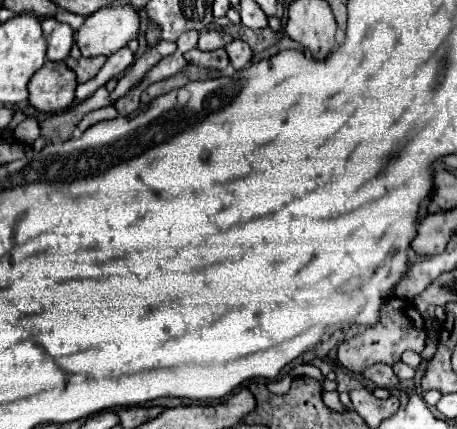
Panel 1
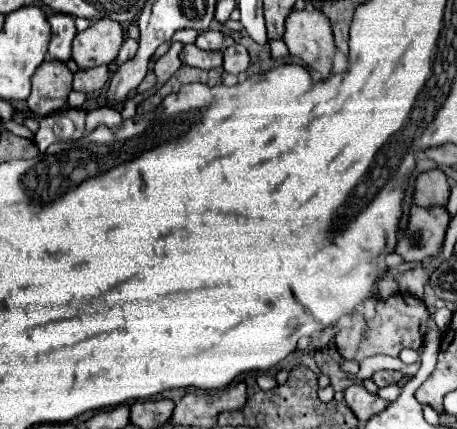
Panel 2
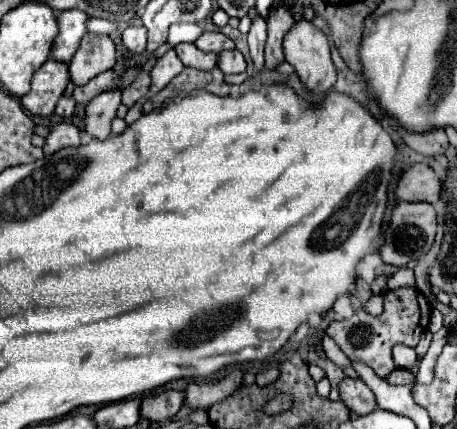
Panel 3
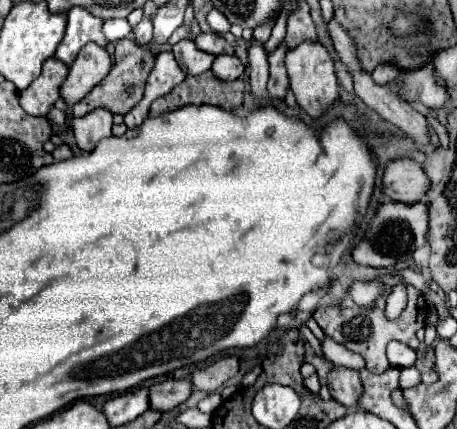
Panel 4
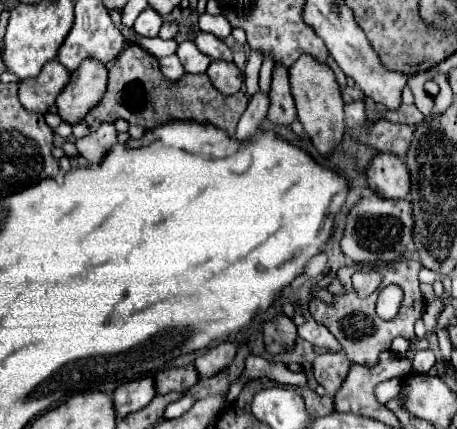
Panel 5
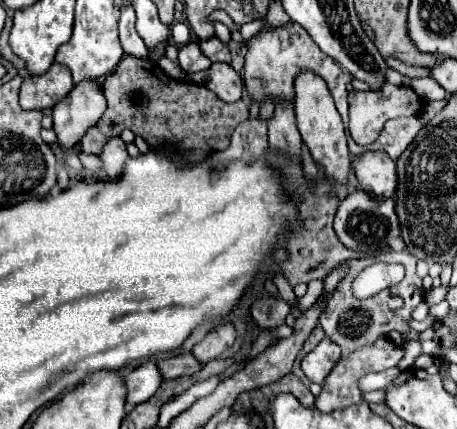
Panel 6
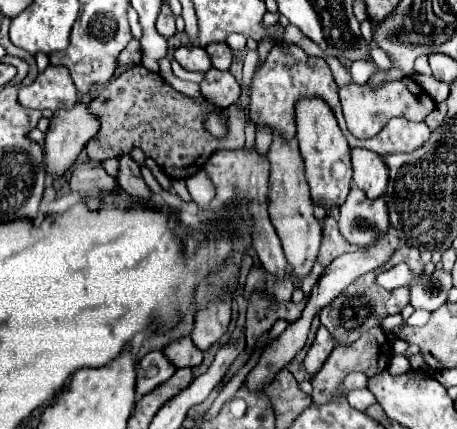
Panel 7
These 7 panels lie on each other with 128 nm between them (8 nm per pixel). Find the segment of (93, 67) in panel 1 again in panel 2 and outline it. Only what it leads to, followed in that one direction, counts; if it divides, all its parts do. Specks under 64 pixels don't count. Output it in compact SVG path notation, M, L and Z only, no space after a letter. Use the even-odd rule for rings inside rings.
M96 66L96 68L90 68L90 70L78 70L74 74L72 88L88 94L88 92L100 90L106 84L106 80L108 80L108 66Z

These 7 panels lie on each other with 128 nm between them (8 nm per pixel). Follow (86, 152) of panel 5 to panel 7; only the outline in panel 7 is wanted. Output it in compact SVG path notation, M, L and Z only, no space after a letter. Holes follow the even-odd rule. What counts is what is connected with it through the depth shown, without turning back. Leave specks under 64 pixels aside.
M122 156L120 158L120 174L118 174L118 184L120 184L120 188L128 194L128 196L132 196L132 198L136 198L136 200L144 200L144 202L148 202L150 198L152 198L152 192L150 192L150 188L144 184L144 180L142 180L142 174L140 174L140 166L130 158L130 156Z

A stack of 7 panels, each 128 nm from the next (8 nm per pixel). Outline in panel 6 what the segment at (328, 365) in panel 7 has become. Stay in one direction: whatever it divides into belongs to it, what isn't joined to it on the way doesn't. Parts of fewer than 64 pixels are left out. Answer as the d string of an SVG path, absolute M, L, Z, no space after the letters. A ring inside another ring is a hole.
M386 336L378 338L372 346L364 346L364 348L358 348L358 350L350 352L350 354L342 354L342 358L336 362L336 366L332 368L332 372L330 372L328 378L324 380L322 392L316 396L316 404L314 404L314 406L316 406L320 412L332 412L332 410L336 410L336 408L346 408L346 406L350 406L350 404L362 402L362 400L360 400L362 392L358 390L358 382L356 382L356 380L358 380L360 376L368 374L368 372L382 372L382 370L386 370L386 368L396 366L396 364L402 360L402 356L404 356L402 346L396 346L396 344L394 344L390 338L386 338Z

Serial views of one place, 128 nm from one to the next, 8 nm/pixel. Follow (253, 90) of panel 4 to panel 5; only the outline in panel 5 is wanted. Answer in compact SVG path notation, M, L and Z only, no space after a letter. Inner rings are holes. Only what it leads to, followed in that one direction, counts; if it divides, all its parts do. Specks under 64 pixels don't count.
M258 92L256 96L250 98L250 104L248 104L244 116L242 116L240 122L238 122L236 140L238 140L238 142L250 140L250 138L258 132L262 120L266 118L266 112L268 112L268 96L262 94L262 92Z

